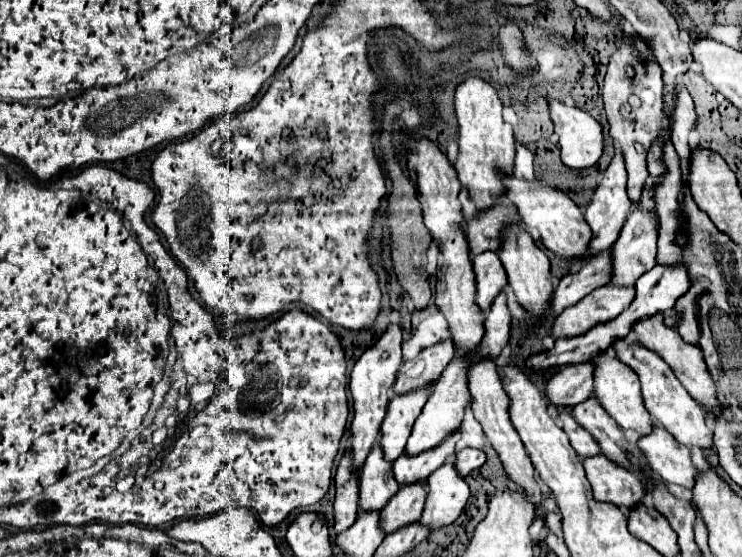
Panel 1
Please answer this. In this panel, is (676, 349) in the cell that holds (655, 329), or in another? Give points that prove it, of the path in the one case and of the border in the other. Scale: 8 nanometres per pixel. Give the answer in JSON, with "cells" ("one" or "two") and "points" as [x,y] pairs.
{"cells":"one","points":[[666,339]]}

